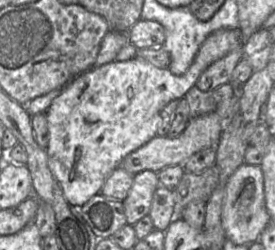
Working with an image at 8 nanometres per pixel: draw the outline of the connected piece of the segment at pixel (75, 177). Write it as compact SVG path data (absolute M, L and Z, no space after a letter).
M219 29L212 32L201 44L191 66L182 76L176 76L172 74L169 69L158 68L148 61L135 56L134 58L126 61L113 61L104 64L99 67L92 67L89 70L81 73L72 79L65 87L62 88L60 94L52 101L49 108L44 112L46 114L49 141L46 147L46 152L48 156L48 166L54 177L56 178L58 184L60 185L63 195L69 205L83 206L88 202L93 196L100 194L101 189L104 185L107 177L118 167L126 155L137 150L155 136L157 136L157 129L161 121L161 112L165 106L176 99L181 99L185 96L188 90L196 85L200 75L215 61L226 56L231 50L237 48L243 44L243 38L238 29Z

